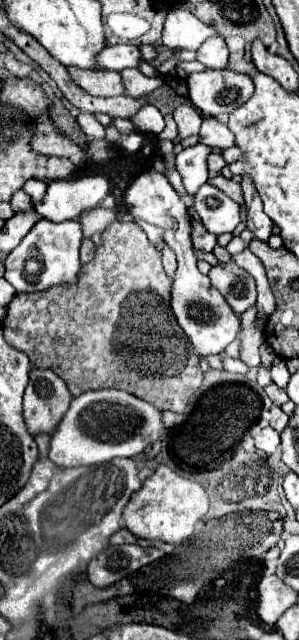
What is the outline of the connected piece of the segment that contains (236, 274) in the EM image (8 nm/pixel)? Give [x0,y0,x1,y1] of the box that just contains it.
[208,262,256,314]

